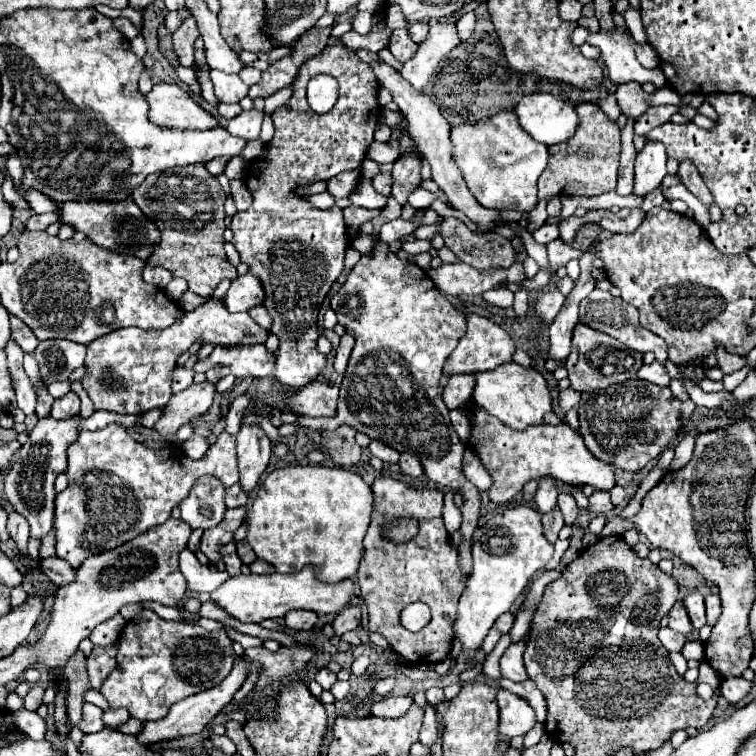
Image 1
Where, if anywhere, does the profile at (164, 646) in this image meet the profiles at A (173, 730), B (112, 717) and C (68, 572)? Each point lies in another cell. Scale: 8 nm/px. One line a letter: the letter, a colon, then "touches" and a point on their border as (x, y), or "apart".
A: touches (195, 694)
B: touches (121, 708)
C: apart

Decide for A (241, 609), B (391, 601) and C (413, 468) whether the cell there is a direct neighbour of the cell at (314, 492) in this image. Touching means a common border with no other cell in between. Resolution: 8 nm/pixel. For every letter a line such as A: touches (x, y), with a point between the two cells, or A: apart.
A: touches (317, 574)
B: touches (367, 529)
C: apart

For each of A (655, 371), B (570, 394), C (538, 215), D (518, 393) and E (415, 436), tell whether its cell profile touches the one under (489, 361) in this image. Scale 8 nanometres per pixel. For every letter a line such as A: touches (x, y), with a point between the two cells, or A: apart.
A: apart
B: apart
C: apart
D: touches (493, 369)
E: touches (456, 345)

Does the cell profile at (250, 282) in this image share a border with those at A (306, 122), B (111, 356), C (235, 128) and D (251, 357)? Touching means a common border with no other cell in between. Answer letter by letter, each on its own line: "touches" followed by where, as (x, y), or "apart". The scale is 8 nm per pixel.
A: touches (262, 285)
B: touches (232, 311)
C: apart
D: apart

